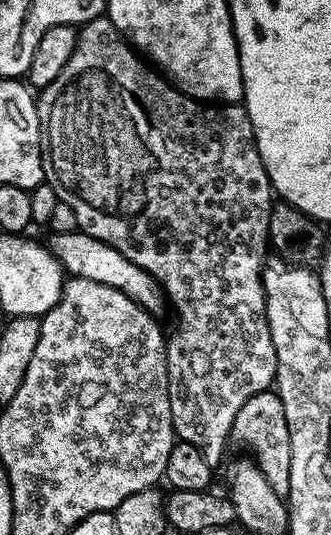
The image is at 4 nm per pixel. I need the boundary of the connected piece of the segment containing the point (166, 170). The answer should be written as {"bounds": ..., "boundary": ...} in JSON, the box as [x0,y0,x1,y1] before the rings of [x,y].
{"bounds":[37,16,277,468],"boundary":[[[102,16],[80,27],[77,47],[75,52],[71,52],[71,60],[67,60],[59,76],[55,76],[55,80],[51,80],[51,84],[40,91],[37,114],[41,117],[45,182],[55,192],[57,201],[67,204],[71,212],[75,212],[75,220],[82,234],[95,236],[95,240],[123,252],[127,260],[139,264],[139,268],[146,270],[157,281],[171,306],[177,309],[177,322],[181,325],[181,330],[168,335],[165,348],[165,356],[169,363],[169,399],[173,433],[180,441],[193,444],[212,468],[219,467],[221,457],[225,454],[225,445],[231,442],[235,416],[239,416],[239,408],[243,408],[243,404],[247,404],[251,396],[266,393],[274,385],[277,377],[277,353],[275,344],[271,344],[271,328],[265,315],[265,293],[261,279],[261,270],[267,261],[269,221],[275,191],[259,156],[248,112],[241,104],[206,104],[187,97],[121,37],[112,20]]]}

